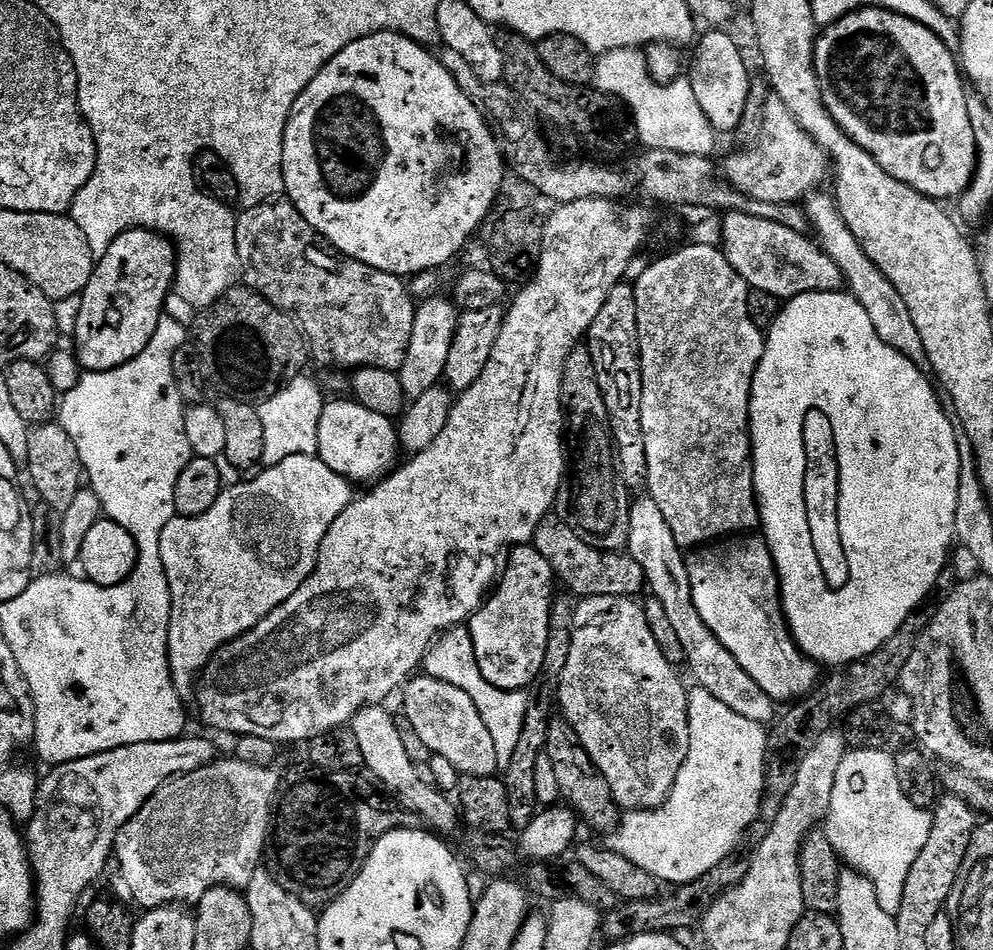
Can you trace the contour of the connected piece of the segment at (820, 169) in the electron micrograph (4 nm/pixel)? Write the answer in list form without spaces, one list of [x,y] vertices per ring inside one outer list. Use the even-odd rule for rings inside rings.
[[[775,94],[769,95],[765,104],[761,137],[752,147],[733,153],[725,158],[724,168],[722,164],[723,179],[737,192],[758,202],[795,204],[811,196],[830,176],[830,161],[826,153],[808,132],[798,126],[790,110],[786,110],[786,104]]]

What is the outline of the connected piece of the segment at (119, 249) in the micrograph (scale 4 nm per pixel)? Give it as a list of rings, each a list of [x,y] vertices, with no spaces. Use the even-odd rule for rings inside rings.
[[[132,228],[114,238],[114,242],[110,242],[110,250],[106,250],[104,257],[95,261],[90,282],[79,295],[82,310],[74,335],[74,351],[81,369],[84,372],[105,372],[138,358],[138,354],[146,350],[150,338],[154,338],[160,317],[165,315],[164,303],[168,300],[168,292],[170,296],[173,291],[175,279],[176,246],[168,237],[161,236],[156,230]]]

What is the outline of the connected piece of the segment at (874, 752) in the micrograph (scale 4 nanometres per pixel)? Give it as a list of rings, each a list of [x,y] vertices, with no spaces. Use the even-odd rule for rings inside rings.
[[[878,748],[845,751],[842,766],[838,766],[838,778],[834,778],[826,831],[837,857],[849,869],[874,882],[878,903],[886,914],[894,917],[898,914],[902,890],[906,890],[906,874],[910,874],[910,866],[914,866],[918,854],[922,854],[931,829],[932,812],[914,806],[914,802],[902,794],[891,751]]]

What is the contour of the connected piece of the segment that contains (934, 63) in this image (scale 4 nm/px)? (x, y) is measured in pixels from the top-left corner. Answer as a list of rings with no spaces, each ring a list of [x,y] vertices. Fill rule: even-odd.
[[[860,8],[857,12],[846,14],[838,22],[827,25],[817,35],[812,66],[816,71],[820,100],[824,103],[824,108],[828,111],[830,118],[859,148],[870,153],[874,162],[878,162],[878,166],[882,166],[882,170],[886,170],[886,174],[898,178],[898,182],[910,186],[915,192],[920,192],[923,196],[928,196],[937,202],[955,201],[968,189],[968,183],[976,174],[976,143],[974,142],[974,126],[970,122],[970,110],[968,109],[969,95],[966,93],[966,86],[961,71],[958,69],[957,59],[942,43],[939,36],[934,35],[926,26],[897,12],[888,12],[885,8]]]

